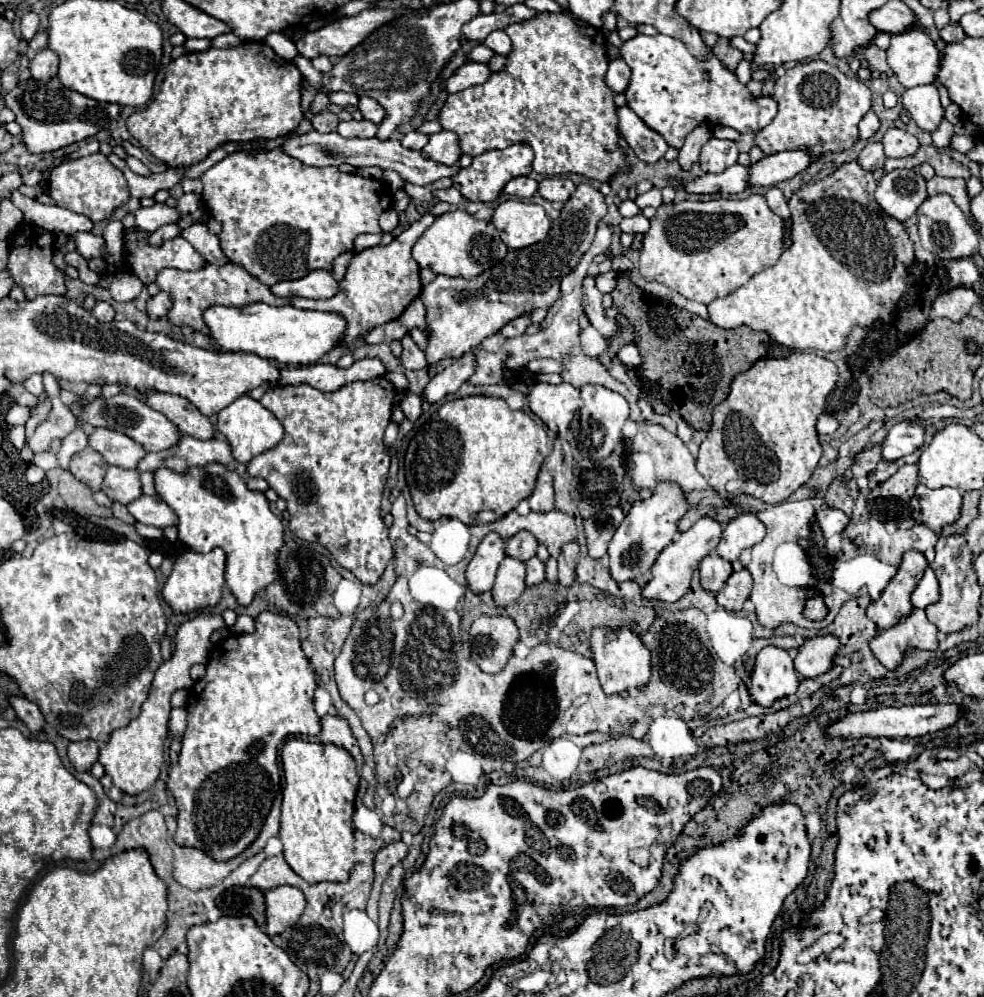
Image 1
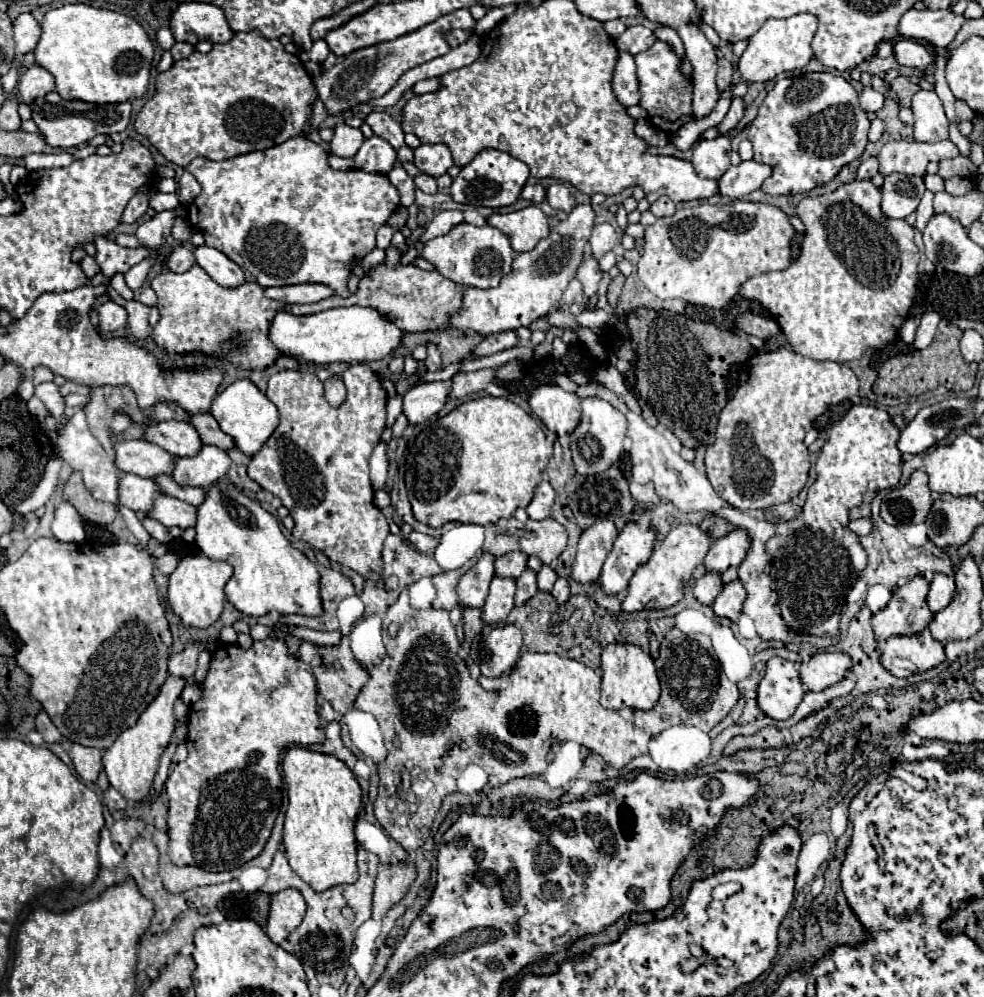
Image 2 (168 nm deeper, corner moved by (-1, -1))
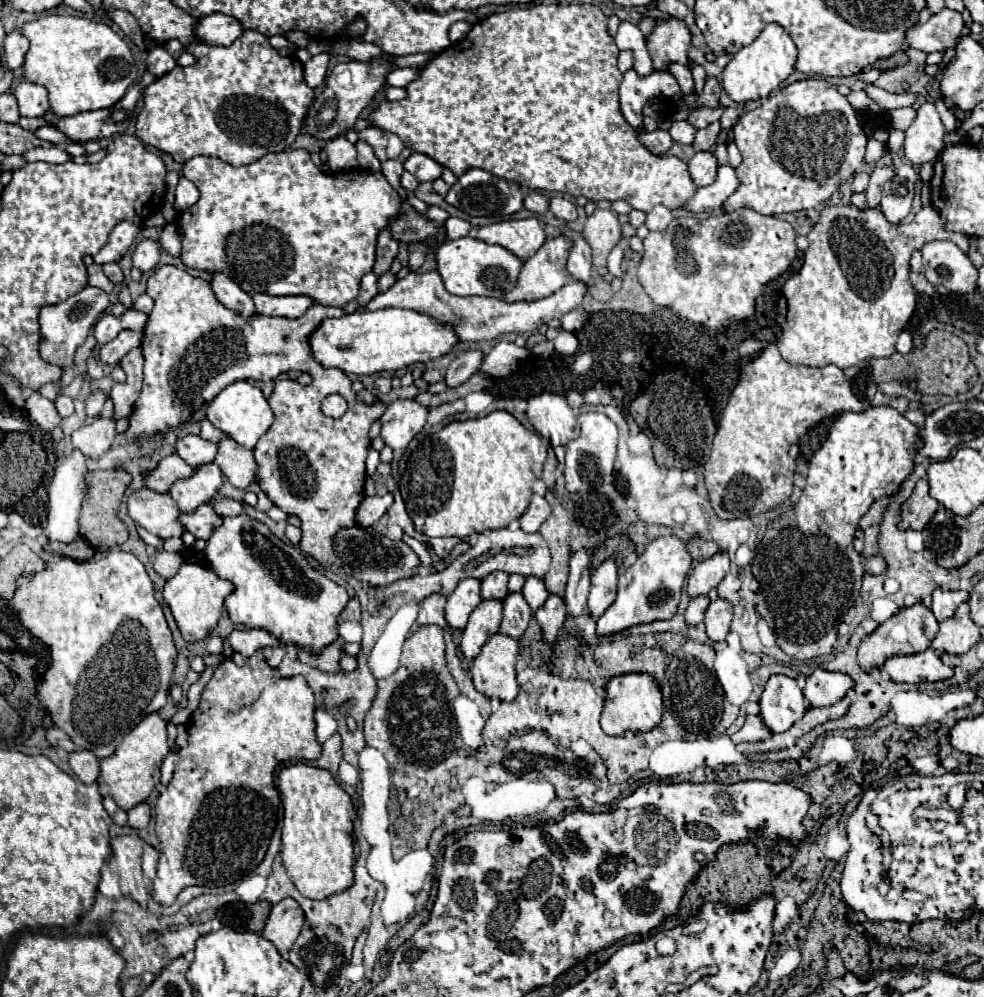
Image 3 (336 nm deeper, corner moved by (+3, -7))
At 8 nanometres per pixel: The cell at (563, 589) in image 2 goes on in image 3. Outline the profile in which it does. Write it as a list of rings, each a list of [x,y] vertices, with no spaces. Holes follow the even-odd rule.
[[[551,595],[543,607],[539,607],[535,613],[533,613],[535,621],[539,623],[541,631],[543,631],[543,637],[545,641],[553,643],[559,635],[559,631],[563,629],[563,623],[567,619],[567,611],[565,611],[565,603],[559,595]]]

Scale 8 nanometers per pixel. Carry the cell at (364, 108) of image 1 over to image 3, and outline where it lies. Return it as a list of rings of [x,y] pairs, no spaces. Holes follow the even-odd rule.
[[[367,127],[363,131],[359,131],[359,139],[365,141],[367,145],[373,147],[375,155],[379,161],[387,161],[387,159],[397,159],[399,153],[403,151],[403,141],[389,131],[383,131],[379,127]]]

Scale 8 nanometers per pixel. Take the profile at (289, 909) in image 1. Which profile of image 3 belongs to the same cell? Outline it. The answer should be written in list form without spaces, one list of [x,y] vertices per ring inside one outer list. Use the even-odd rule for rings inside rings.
[[[283,899],[277,905],[273,905],[267,925],[261,931],[265,939],[269,939],[281,955],[287,955],[289,949],[293,947],[301,927],[305,923],[303,909],[297,905],[295,899]]]

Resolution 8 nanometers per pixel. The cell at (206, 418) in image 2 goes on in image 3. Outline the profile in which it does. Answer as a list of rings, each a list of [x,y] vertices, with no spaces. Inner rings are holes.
[[[223,439],[217,445],[219,451],[215,463],[221,467],[223,475],[231,481],[233,487],[245,489],[257,481],[257,461],[253,449],[245,449],[233,439]]]

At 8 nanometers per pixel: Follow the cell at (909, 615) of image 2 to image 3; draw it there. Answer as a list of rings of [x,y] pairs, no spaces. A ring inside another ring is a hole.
[[[915,603],[913,607],[905,607],[897,615],[893,615],[885,623],[881,623],[871,635],[867,635],[863,639],[863,643],[859,645],[859,665],[861,665],[861,669],[865,669],[869,673],[871,669],[881,667],[893,655],[921,653],[931,645],[933,637],[937,635],[937,629],[939,629],[939,623],[933,617],[929,607],[925,607],[923,603]]]

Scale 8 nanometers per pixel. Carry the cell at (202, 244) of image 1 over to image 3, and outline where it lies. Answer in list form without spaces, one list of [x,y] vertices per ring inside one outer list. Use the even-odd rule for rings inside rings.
[[[213,273],[213,281],[211,281],[213,293],[217,295],[217,299],[231,311],[239,313],[241,317],[253,317],[257,315],[255,305],[251,295],[247,295],[233,279],[229,279],[223,273]]]

